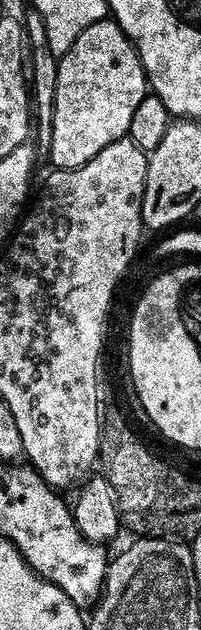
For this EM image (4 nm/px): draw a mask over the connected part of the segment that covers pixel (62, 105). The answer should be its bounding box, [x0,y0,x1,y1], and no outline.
[45,16,148,170]

